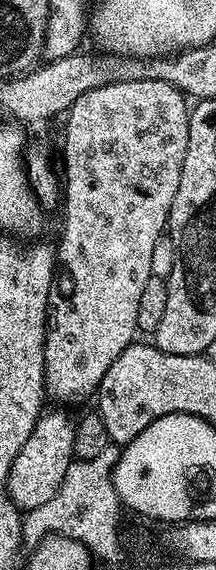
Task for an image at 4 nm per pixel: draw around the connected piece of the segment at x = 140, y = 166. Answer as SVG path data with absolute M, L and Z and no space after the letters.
M145 79L144 81L118 81L112 85L105 87L97 87L93 91L85 91L85 95L81 95L81 99L77 99L71 105L70 109L65 114L67 126L63 129L63 169L61 165L61 206L63 205L63 234L59 237L59 245L57 244L57 265L61 270L61 281L63 277L63 297L56 296L50 302L49 312L47 314L47 330L45 331L45 387L47 388L46 396L51 397L63 407L72 407L71 405L79 405L82 401L87 401L96 396L99 391L99 384L105 375L105 371L109 371L109 367L113 367L113 359L117 359L117 355L121 355L121 351L125 351L125 347L129 347L136 340L137 336L137 309L140 306L141 293L145 288L145 283L149 282L151 277L150 263L152 262L153 247L156 246L157 239L165 233L167 229L167 220L171 214L173 207L173 199L177 195L177 187L181 183L181 167L185 163L185 147L189 147L189 119L191 118L189 112L188 98L183 94L176 85L170 85L168 81L154 81L153 79Z

